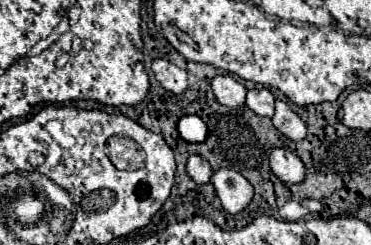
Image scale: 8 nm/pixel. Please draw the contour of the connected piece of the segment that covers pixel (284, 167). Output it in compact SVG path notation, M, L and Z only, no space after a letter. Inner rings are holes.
M273 149L271 151L271 171L287 185L301 183L305 179L305 167L303 161L293 155L289 149Z

